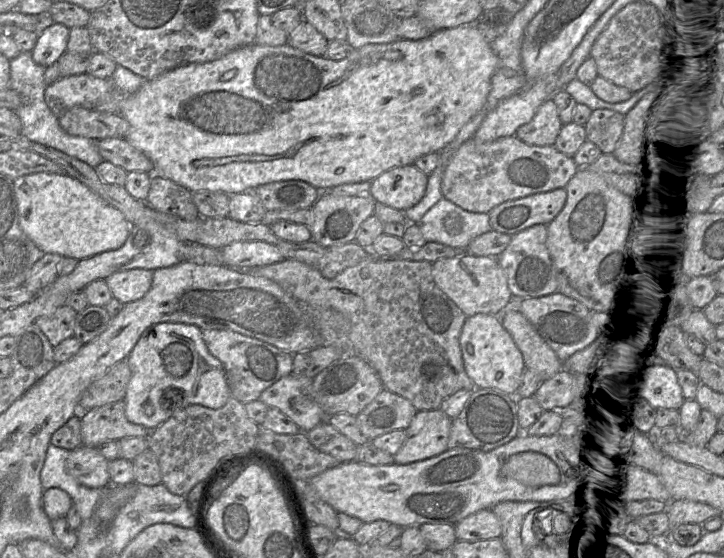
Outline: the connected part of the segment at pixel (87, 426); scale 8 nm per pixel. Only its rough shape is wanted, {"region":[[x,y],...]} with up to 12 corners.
{"region":[[123,401],[86,412],[81,440],[98,448],[124,437],[148,437],[130,422]]}

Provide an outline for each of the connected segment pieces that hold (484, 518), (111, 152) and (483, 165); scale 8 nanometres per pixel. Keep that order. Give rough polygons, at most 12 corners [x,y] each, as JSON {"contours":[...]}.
{"contours":[[[491,509],[464,518],[454,528],[459,541],[501,538]],[[124,138],[98,142],[103,161],[154,174],[152,161]],[[471,137],[443,197],[489,213],[565,188],[578,169],[554,145]]]}

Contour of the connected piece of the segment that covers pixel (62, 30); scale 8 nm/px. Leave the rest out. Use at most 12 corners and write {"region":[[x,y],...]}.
{"region":[[47,23],[32,50],[46,68],[66,52],[70,29]]}

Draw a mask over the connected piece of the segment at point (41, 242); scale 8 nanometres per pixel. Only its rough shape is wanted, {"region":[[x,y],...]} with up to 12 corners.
{"region":[[66,174],[14,179],[20,227],[45,254],[119,249],[131,225]]}

